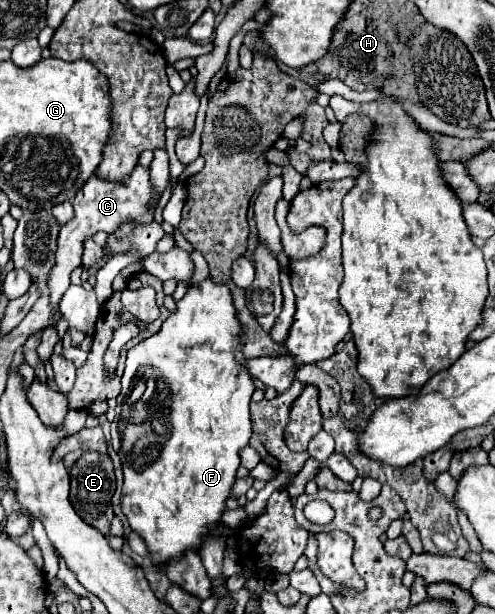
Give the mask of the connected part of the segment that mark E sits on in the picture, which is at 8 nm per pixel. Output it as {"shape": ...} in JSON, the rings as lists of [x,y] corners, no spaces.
{"shape":[[[84,452],[70,468],[70,502],[74,506],[74,510],[80,514],[82,520],[86,520],[86,524],[94,526],[96,530],[100,530],[104,536],[108,534],[110,528],[110,520],[114,518],[112,514],[112,494],[116,488],[116,480],[114,480],[114,468],[112,468],[112,460],[110,456],[98,454],[98,452]]]}

